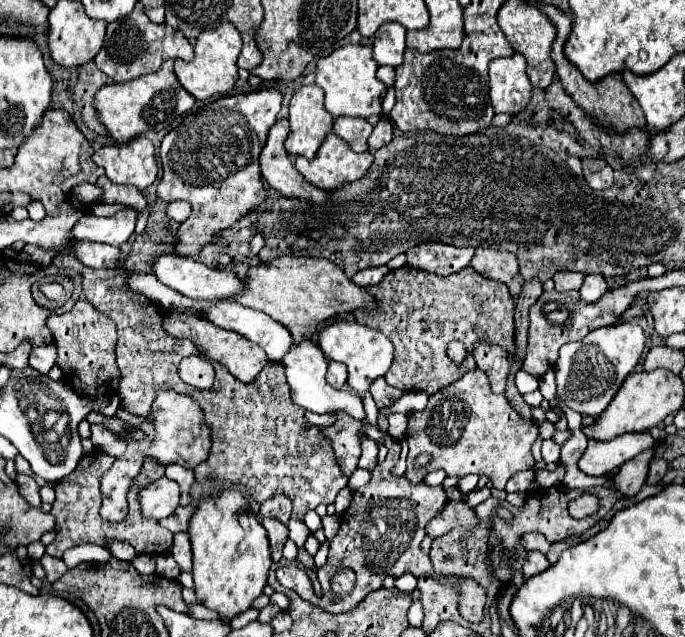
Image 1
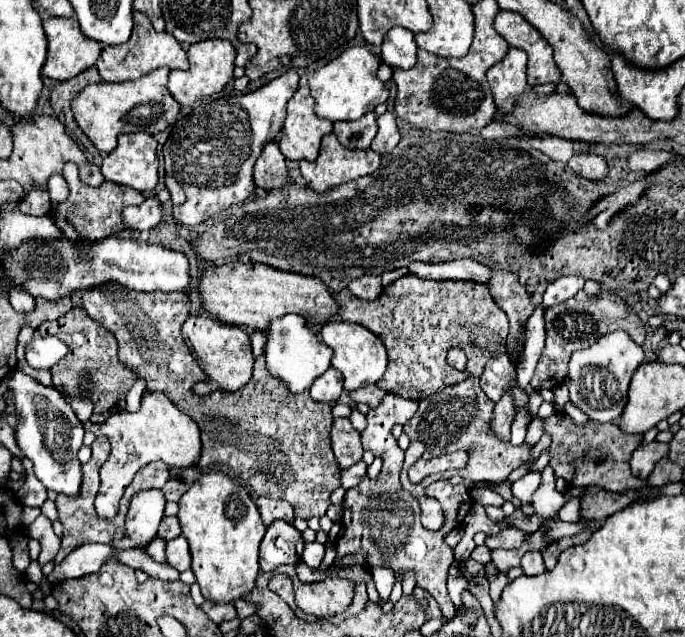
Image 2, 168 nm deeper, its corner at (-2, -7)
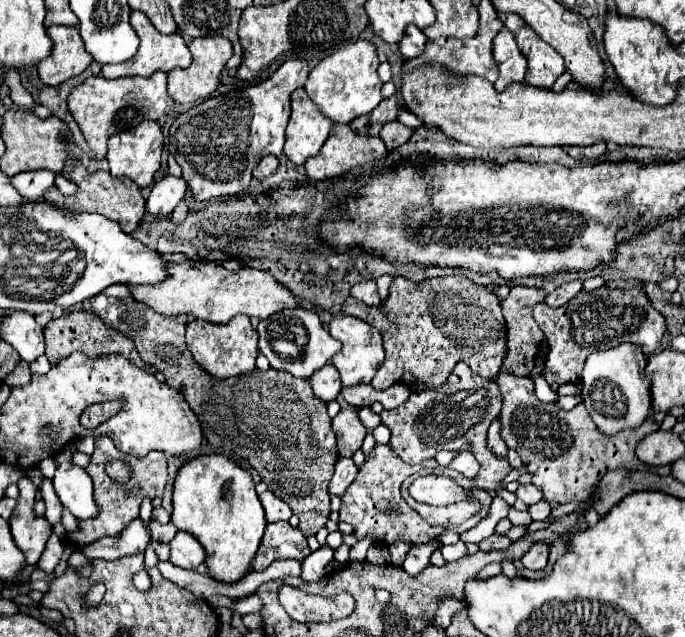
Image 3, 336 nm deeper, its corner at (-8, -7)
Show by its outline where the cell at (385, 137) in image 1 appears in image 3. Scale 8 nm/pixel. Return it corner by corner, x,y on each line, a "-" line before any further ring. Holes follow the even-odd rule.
390,121
380,131
380,139
384,141
384,145
390,151
396,149
396,147
400,147
400,145
404,145
410,139
410,135
412,135
412,129
404,127
400,121

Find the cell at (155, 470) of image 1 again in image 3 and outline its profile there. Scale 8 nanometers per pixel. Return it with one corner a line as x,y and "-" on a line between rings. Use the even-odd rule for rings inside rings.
108,435
96,437
96,449
92,453
92,461
86,467
86,471
88,471
88,475
94,481
94,499
96,499
96,505
100,509
98,509
98,515
96,517
86,519
86,521
78,521
78,529
66,533
66,543
72,545
74,549
84,549
88,543
94,543
96,539
106,537
106,535
112,535
112,537
114,535
120,535
120,531
132,519
138,517
138,511
140,511
140,505
142,505
144,497
150,497
150,499
162,497
164,495
164,489
166,489
166,483
168,483
168,463
166,463
166,455
164,453
152,451
144,459
132,459
128,455
122,455
116,449
116,445
112,443
112,439
-
110,461
124,461
130,467
132,477
130,477
128,483
114,483
108,477
106,465

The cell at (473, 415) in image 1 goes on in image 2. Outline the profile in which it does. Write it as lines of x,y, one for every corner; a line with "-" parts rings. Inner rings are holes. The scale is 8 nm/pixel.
466,377
464,381
444,387
436,391
434,395
422,399
418,403
418,411
414,417
404,425
404,433
412,439
406,459
400,474
402,488
418,499
420,509
422,509
422,525
430,531
438,531
444,525
444,513
438,501
433,498
424,497
424,489
433,483
435,477
427,477
418,484
413,484
407,478
407,469
410,469
426,451
432,455
444,455
448,451
458,451
464,449
468,455
468,463
465,468
459,470
459,475
470,481
504,481
512,469
520,467
528,457
530,451
526,445
510,445
500,441
492,429
490,429
490,419
492,419
492,409
494,403
486,397
486,393
480,389
480,379
478,377

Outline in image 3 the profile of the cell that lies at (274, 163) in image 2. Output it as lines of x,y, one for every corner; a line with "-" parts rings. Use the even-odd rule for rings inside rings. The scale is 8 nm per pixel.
268,155
268,157
264,157
264,159
258,163
258,167
256,167
256,171
254,171
252,175
254,175
254,179
262,181
262,179
266,179
266,177
274,175
274,171
278,169
278,165
280,165
278,157
274,157
274,155

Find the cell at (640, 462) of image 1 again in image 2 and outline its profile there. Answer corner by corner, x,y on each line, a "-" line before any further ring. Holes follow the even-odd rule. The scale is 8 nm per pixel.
658,441
642,443
640,447
636,447
634,455
630,457
630,467
632,467
634,475
640,479
646,479
652,473
652,469
656,467
656,463
662,457
666,457
666,453
668,453
668,445
658,443

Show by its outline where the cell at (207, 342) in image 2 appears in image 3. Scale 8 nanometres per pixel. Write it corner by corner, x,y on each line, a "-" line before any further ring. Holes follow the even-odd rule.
236,315
226,325
216,325
210,321
192,321
186,329
186,345
192,351
196,363
210,375
218,379
228,379
234,375
250,373
256,369
256,357
258,357
258,333
250,325
250,319
246,315

